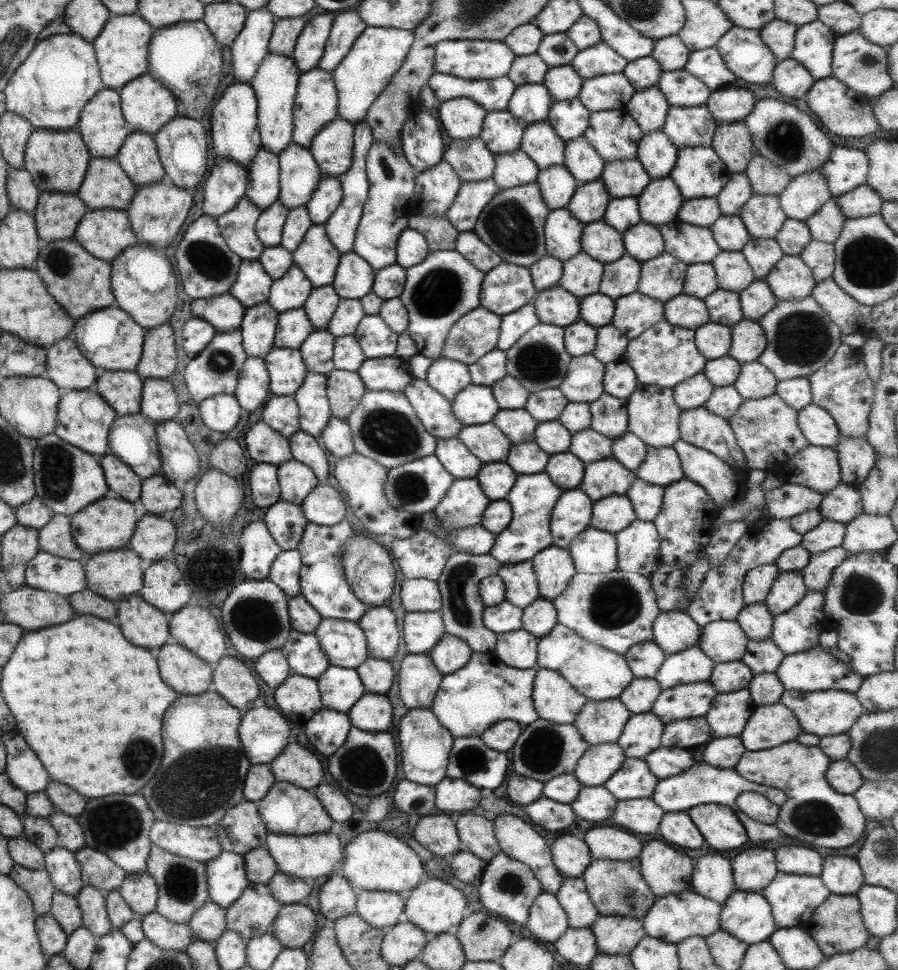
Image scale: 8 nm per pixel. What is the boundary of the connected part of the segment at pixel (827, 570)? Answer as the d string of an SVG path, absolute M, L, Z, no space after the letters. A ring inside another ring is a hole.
M836 546L810 555L809 563L800 571L805 588L811 589L811 591L823 592L829 582L831 572L839 566L847 554L842 546Z

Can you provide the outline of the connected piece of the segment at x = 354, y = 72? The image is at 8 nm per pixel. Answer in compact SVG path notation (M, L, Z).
M365 27L343 60L330 72L337 92L337 117L352 124L361 121L371 103L395 75L413 42L412 30Z

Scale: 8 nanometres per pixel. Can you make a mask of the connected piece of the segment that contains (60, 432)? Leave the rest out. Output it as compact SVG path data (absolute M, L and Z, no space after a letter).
M66 389L61 393L53 434L82 452L102 457L108 451L107 436L116 414L107 405L99 420L87 420L79 410L81 402L87 398L89 392L85 390Z

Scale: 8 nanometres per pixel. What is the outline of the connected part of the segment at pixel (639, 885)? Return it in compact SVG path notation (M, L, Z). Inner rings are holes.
M638 857L626 861L591 859L581 879L583 879L590 902L594 904L595 910L601 916L623 916L641 920L656 900L641 876Z

